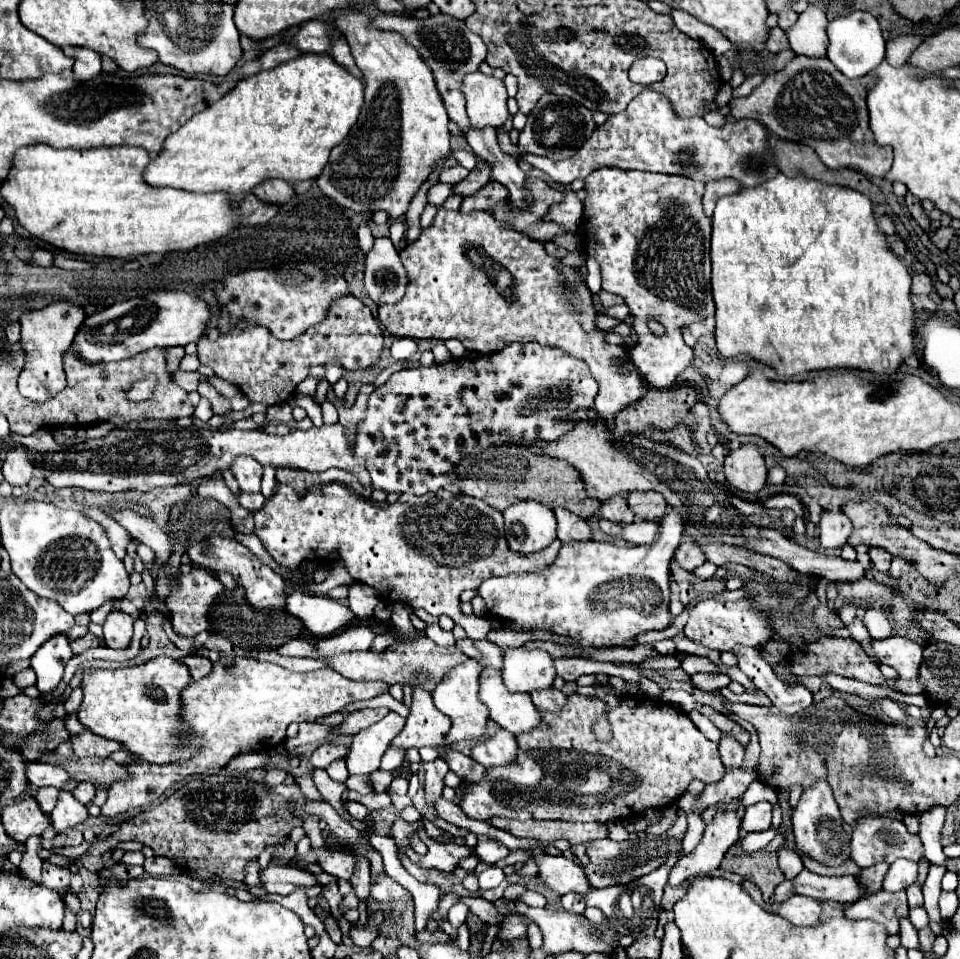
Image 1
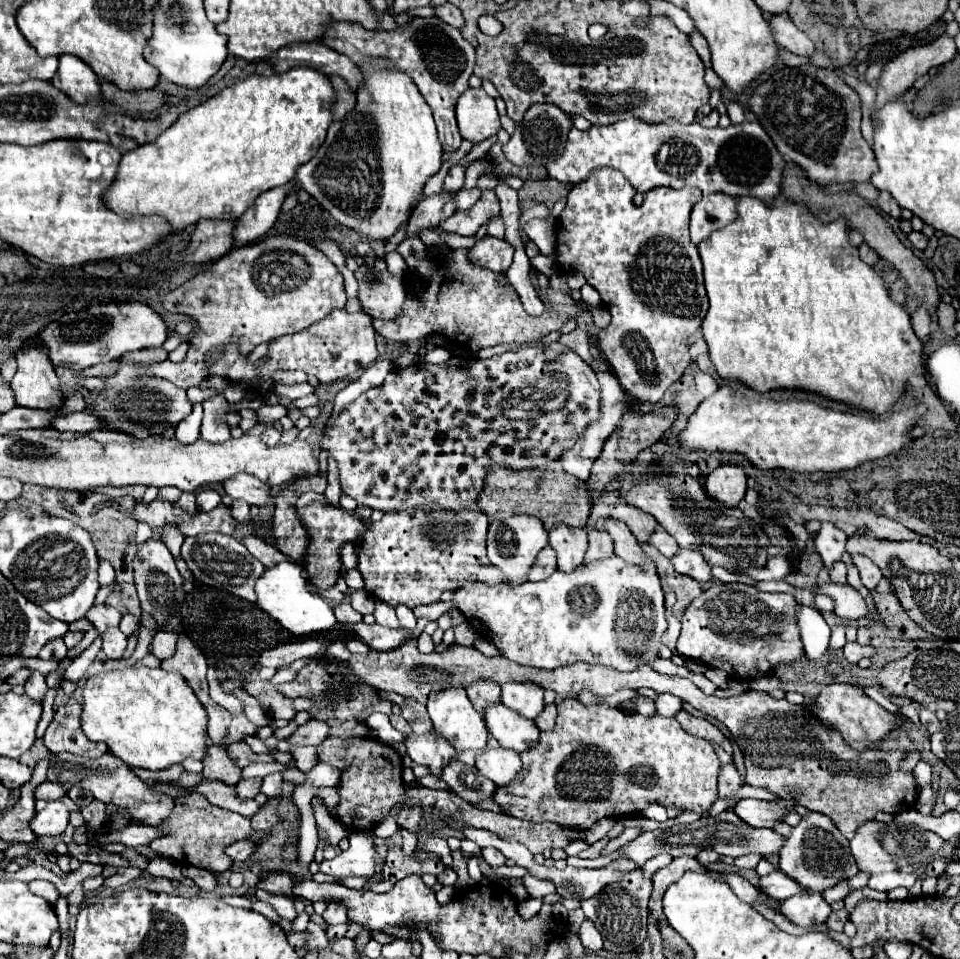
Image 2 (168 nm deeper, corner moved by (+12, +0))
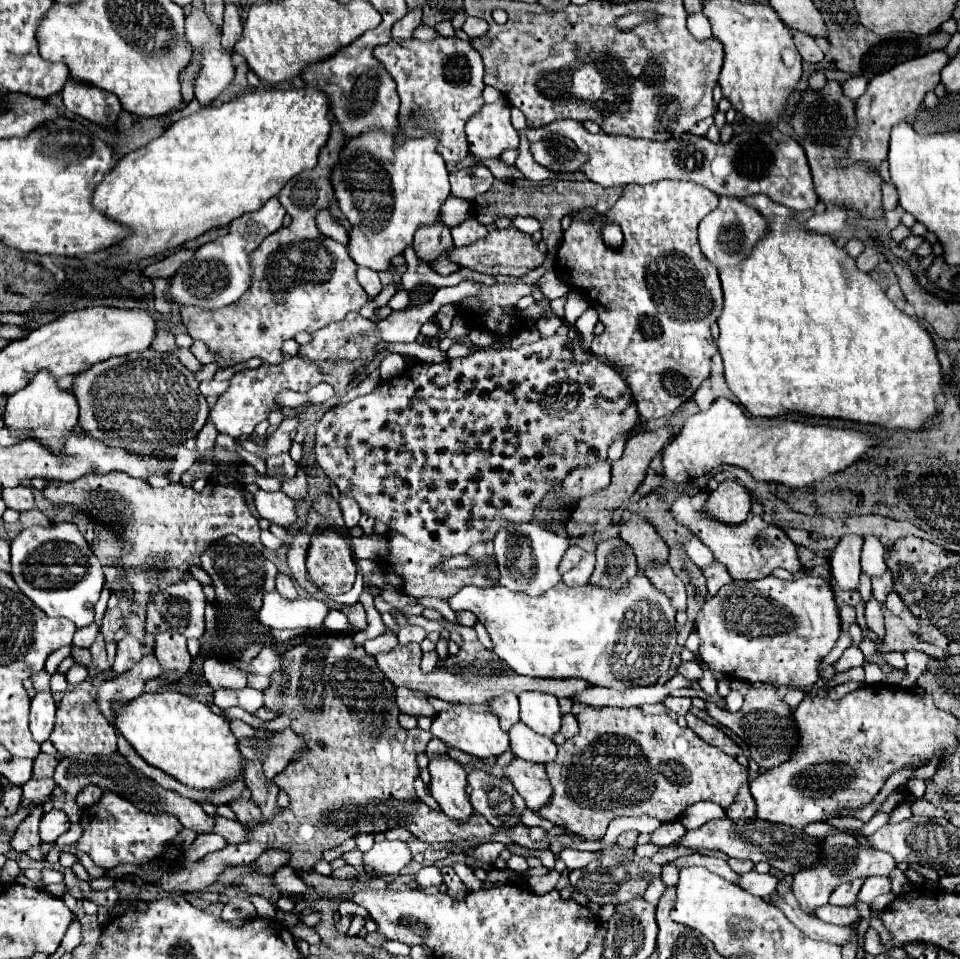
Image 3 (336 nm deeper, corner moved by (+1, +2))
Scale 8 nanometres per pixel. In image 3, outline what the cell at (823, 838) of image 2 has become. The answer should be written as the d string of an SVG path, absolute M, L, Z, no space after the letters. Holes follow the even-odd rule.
M833 831L829 833L823 841L821 841L821 861L817 861L813 867L805 867L805 869L799 869L795 875L793 875L793 893L801 905L801 909L805 913L813 913L815 907L819 905L825 905L829 901L829 895L833 893L835 887L843 885L843 883L849 883L853 879L867 879L867 877L873 877L873 875L889 875L895 867L893 863L893 857L889 853L883 853L883 851L875 851L875 849L865 849L857 843L855 837L843 833L843 831Z

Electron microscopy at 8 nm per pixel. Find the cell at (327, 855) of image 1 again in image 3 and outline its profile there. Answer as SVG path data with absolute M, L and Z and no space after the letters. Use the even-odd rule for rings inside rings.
M375 841L371 851L363 853L363 867L373 873L401 873L401 869L411 861L411 851L403 841Z

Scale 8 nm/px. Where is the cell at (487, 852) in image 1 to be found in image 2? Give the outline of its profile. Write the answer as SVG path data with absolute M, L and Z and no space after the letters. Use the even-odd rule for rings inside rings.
M486 847L486 849L482 849L482 857L488 861L488 865L492 865L492 867L502 867L504 863L506 863L506 857L502 857L502 853L498 851L498 849L494 849L494 847Z

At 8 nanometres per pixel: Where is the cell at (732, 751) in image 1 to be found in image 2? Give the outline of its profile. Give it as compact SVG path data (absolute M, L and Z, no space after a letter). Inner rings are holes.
M722 765L720 779L718 779L718 797L720 799L732 799L734 793L740 789L742 779L734 765Z

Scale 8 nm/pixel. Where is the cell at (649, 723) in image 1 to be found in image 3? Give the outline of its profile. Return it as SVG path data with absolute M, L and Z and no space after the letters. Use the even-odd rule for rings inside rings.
M585 705L577 713L577 723L579 733L559 745L557 759L545 765L553 797L537 811L537 815L573 833L585 835L587 839L603 837L609 821L619 815L647 813L665 823L679 819L689 805L699 801L713 801L727 809L735 801L739 787L747 781L747 767L739 765L735 757L705 743L689 727L679 727L667 715L645 715L635 707L623 709Z

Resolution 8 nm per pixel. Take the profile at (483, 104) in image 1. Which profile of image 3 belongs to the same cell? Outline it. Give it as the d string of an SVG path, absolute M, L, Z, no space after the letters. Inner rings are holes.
M507 101L485 103L481 111L467 121L465 133L471 155L479 159L499 157L505 149L519 145L519 133L511 125Z

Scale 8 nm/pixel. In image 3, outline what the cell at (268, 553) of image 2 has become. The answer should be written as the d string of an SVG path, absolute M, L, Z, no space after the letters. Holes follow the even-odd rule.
M279 571L277 573L277 587L275 587L281 595L285 595L287 599L291 599L291 597L297 597L299 593L297 593L297 589L295 589L295 585L293 585L293 581L289 579L289 575L285 575L283 571Z

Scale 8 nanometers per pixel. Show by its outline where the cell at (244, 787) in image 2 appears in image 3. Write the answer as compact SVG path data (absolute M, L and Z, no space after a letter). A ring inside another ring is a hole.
M237 799L237 801L231 801L229 807L233 809L233 813L237 815L237 819L241 823L247 823L249 827L255 827L263 821L261 817L261 809L257 809L257 803L253 803L251 799Z

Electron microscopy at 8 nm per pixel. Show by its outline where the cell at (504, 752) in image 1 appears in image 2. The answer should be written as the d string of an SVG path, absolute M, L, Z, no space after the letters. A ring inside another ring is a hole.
M500 747L484 751L476 759L476 767L484 777L494 781L498 787L506 787L510 785L510 781L514 781L516 773L522 769L522 761L518 753Z

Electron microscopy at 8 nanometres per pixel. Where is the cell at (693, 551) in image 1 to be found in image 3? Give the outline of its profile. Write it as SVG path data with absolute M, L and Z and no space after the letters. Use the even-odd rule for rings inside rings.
M717 561L711 563L711 565L707 565L707 567L703 567L701 571L703 571L705 579L707 579L709 595L715 595L723 585L727 585L727 583L733 581L733 579L729 577L729 573L725 571L725 565L721 565L721 563L717 563Z

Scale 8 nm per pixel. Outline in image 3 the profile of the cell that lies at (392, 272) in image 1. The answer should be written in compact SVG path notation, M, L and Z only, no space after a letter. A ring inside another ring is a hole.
M431 303L423 305L407 305L405 309L393 311L387 319L375 321L375 325L381 331L383 341L399 341L399 343L413 343L419 335L419 329L425 321L429 321L439 307Z

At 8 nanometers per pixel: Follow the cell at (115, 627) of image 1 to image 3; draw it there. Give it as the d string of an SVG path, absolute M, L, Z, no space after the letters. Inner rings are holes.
M125 635L117 643L117 657L113 663L113 671L117 673L129 671L141 657L143 657L143 645L133 635Z

